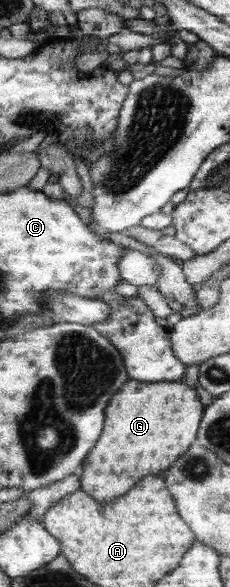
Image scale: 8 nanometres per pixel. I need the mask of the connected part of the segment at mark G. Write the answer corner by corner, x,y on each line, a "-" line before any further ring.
129,379
107,410
105,434
82,465
81,486
97,500
113,500
131,491
143,476
171,468
198,440
206,405
184,380
143,382

